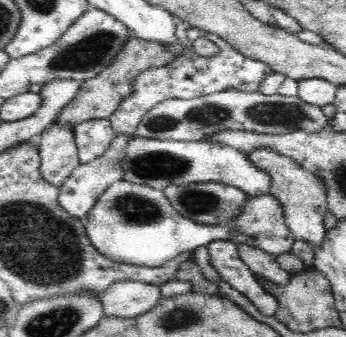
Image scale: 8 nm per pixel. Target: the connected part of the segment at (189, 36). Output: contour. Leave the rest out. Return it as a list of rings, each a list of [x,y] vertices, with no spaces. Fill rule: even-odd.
[[[178,16],[173,19],[175,23],[175,36],[181,43],[183,52],[174,61],[164,65],[153,65],[136,74],[131,81],[131,92],[128,99],[122,100],[116,112],[109,118],[114,129],[115,138],[137,136],[138,125],[142,119],[165,99],[192,99],[214,92],[234,89],[245,92],[258,92],[262,81],[274,73],[273,69],[264,62],[245,56],[234,49],[230,43],[215,33],[190,26]],[[196,39],[208,39],[218,46],[213,56],[203,56],[194,50]]]

